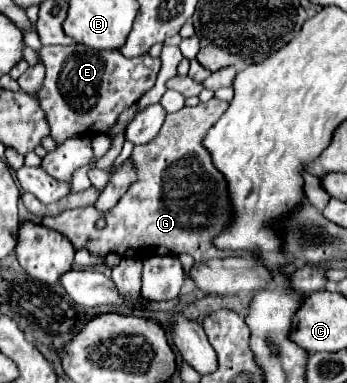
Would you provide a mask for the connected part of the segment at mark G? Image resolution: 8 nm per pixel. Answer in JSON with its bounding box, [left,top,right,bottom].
[41,98,247,260]

